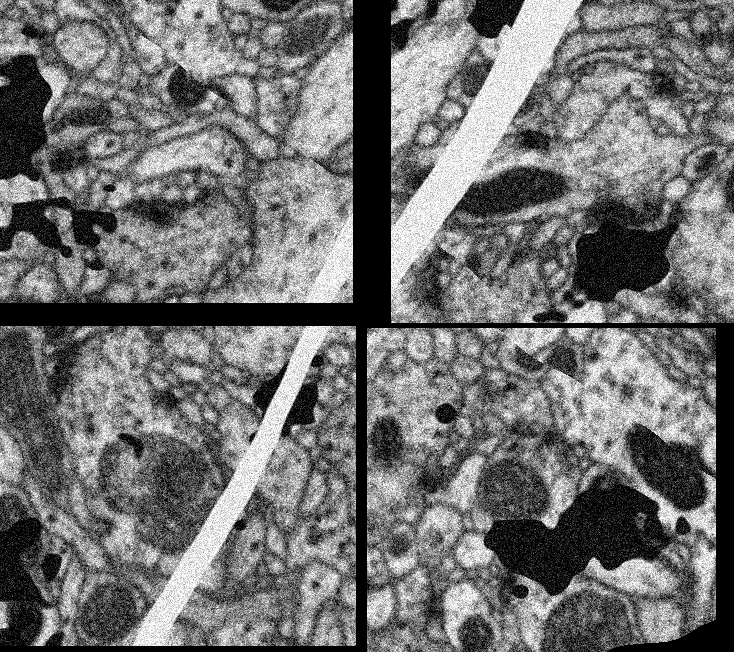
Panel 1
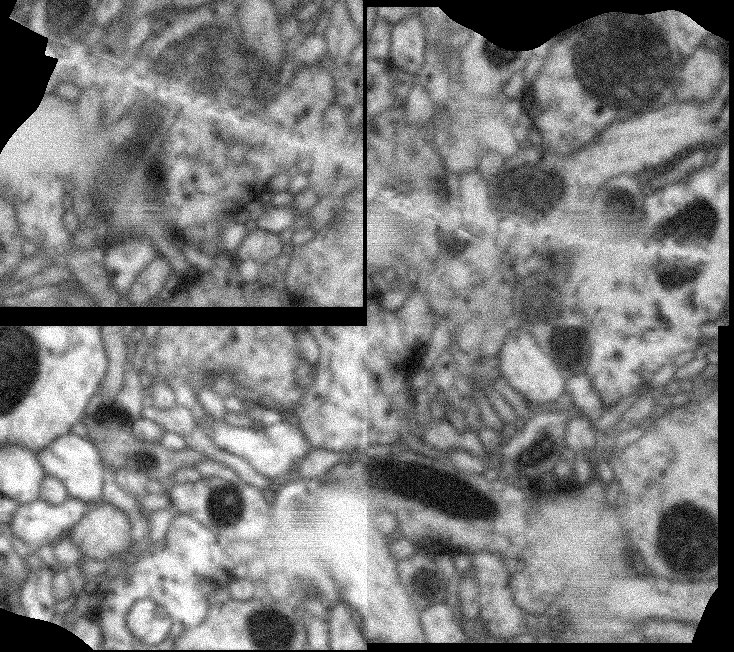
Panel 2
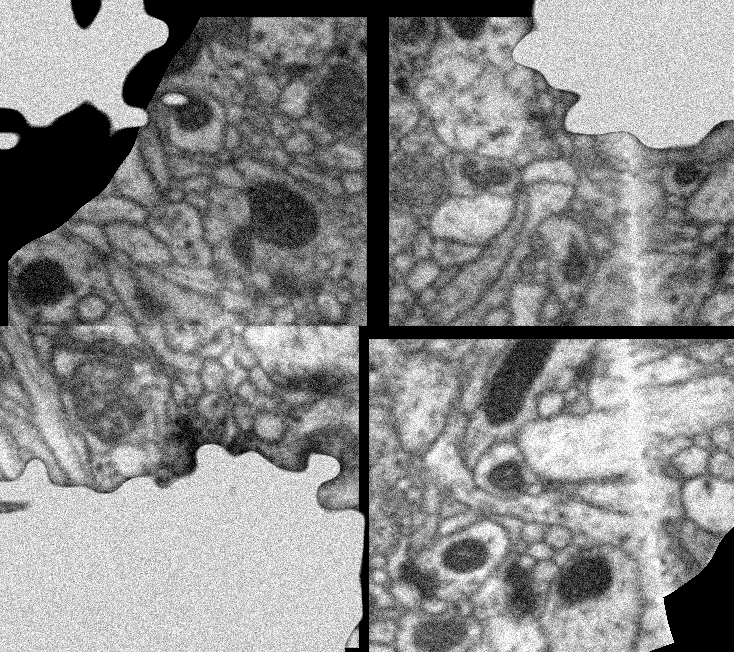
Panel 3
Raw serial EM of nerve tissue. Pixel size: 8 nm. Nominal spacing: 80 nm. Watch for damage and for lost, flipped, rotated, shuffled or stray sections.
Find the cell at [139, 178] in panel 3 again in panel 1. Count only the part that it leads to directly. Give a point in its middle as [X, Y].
[378, 607]

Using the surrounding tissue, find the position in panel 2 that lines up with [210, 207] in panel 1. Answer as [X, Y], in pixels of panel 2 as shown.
[270, 391]

